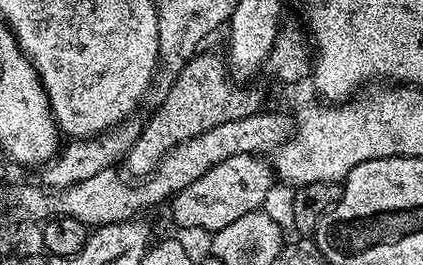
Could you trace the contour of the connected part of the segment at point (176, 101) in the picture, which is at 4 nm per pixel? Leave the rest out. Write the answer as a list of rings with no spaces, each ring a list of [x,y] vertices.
[[[205,52],[192,57],[184,70],[178,72],[172,90],[168,90],[168,98],[164,98],[164,102],[149,113],[150,120],[148,116],[143,123],[140,138],[136,138],[124,161],[125,171],[130,171],[131,177],[149,177],[159,162],[178,144],[204,134],[204,130],[212,130],[212,126],[220,126],[220,122],[236,122],[236,118],[255,116],[263,107],[261,94],[254,88],[248,88],[252,86],[226,88],[228,65],[225,59],[221,55],[213,56]]]

